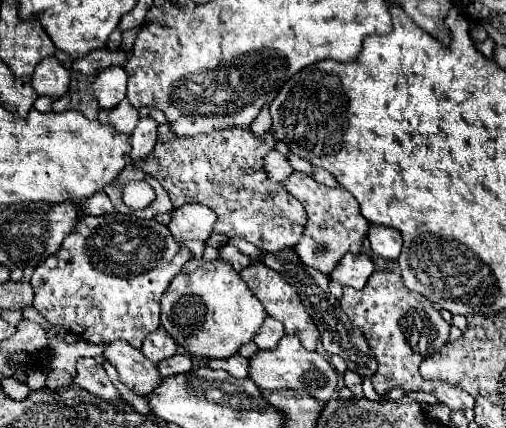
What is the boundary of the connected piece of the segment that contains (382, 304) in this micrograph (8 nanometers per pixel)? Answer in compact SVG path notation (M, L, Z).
M375 270L365 288L343 288L343 300L341 300L343 312L349 316L357 328L361 328L379 368L373 374L373 388L383 394L391 388L403 388L405 392L423 390L433 394L439 404L449 406L451 410L471 410L473 408L473 396L463 392L457 386L431 386L427 380L419 374L419 364L431 356L435 350L439 350L449 340L449 324L443 320L439 310L425 298L419 296L419 292L411 292L405 288L399 274L389 270Z

